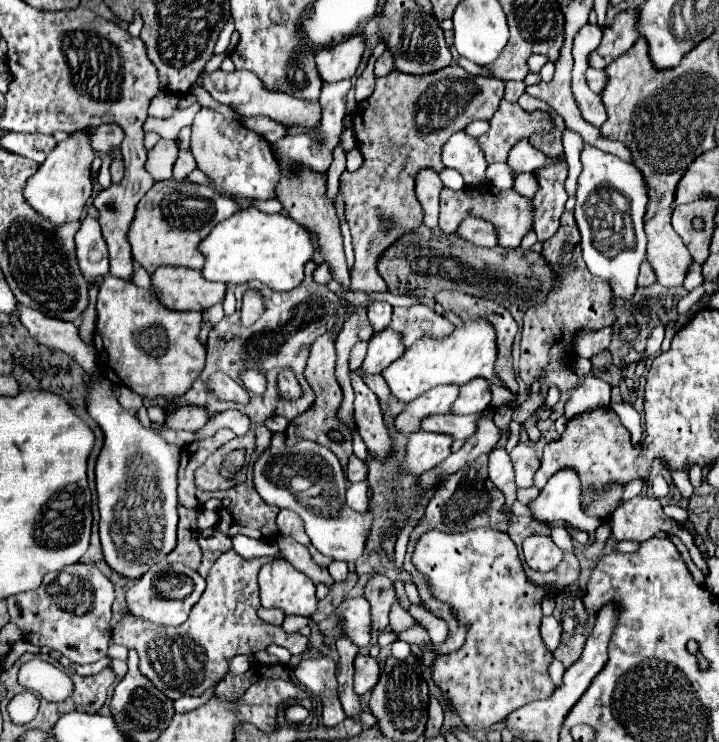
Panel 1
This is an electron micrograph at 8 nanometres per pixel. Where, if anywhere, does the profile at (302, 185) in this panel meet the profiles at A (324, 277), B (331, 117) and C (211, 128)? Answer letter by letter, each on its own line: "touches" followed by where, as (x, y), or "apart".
A: touches (330, 269)
B: touches (312, 170)
C: touches (277, 185)

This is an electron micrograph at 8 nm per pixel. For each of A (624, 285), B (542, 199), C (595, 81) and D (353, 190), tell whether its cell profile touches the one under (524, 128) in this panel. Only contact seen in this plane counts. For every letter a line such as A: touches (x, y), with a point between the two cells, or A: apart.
A: apart
B: apart
C: apart
D: touches (496, 110)

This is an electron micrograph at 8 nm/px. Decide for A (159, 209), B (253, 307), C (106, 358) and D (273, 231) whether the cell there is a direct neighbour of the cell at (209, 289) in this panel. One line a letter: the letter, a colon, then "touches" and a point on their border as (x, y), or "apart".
A: touches (175, 266)
B: apart
C: touches (173, 309)
D: touches (212, 280)

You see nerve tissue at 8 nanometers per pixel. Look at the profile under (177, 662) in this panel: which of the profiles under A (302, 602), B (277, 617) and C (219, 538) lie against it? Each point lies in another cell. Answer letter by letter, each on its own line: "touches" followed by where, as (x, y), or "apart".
A: touches (258, 584)
B: touches (265, 620)
C: touches (216, 560)

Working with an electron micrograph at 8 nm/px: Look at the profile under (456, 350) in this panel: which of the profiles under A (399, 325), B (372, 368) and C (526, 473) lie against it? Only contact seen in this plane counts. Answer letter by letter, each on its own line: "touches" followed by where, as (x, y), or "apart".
A: touches (430, 336)
B: touches (393, 361)
C: apart

